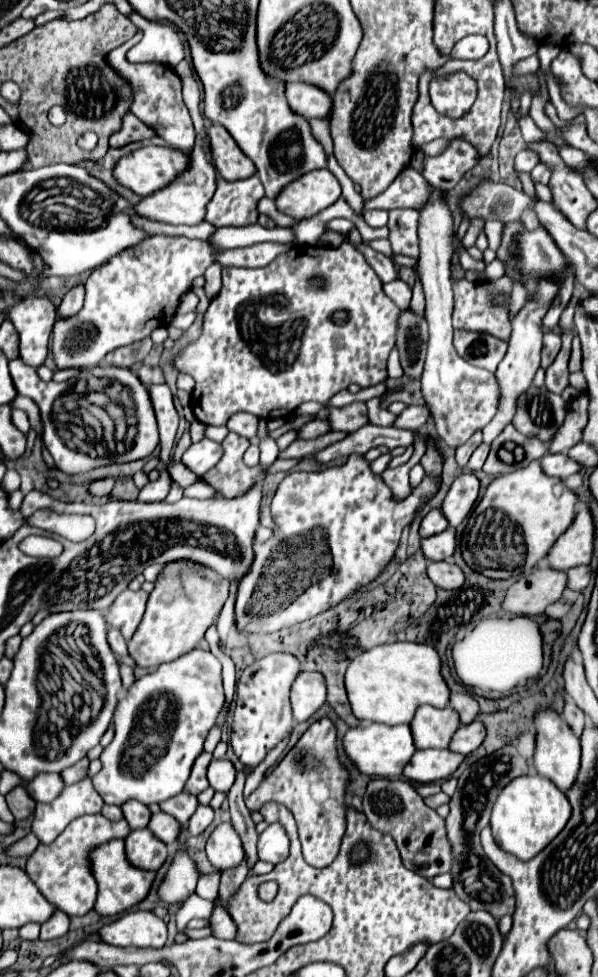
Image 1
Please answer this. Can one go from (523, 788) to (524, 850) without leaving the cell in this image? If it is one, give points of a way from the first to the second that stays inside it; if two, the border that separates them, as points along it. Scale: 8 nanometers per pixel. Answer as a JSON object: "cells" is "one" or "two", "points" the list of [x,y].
{"cells":"one","points":[[523,849]]}

